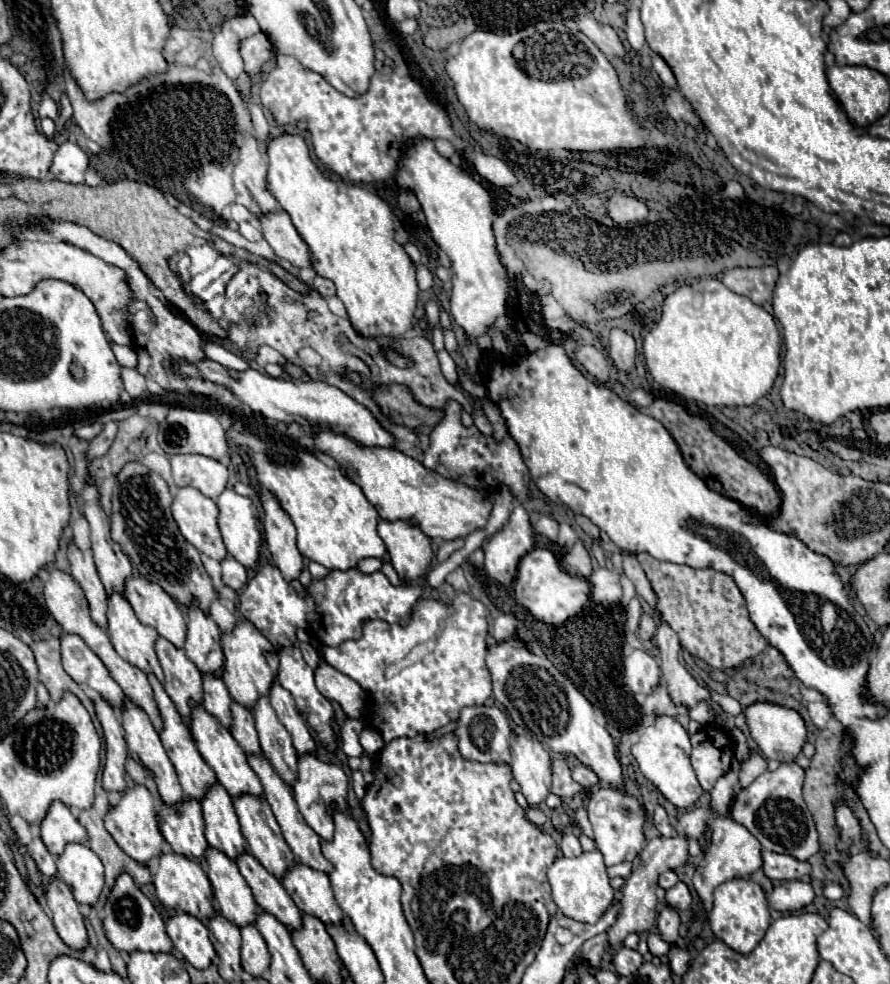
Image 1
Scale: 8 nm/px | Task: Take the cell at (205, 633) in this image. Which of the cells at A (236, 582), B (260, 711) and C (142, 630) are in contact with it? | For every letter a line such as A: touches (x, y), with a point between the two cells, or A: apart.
A: apart
B: apart
C: apart

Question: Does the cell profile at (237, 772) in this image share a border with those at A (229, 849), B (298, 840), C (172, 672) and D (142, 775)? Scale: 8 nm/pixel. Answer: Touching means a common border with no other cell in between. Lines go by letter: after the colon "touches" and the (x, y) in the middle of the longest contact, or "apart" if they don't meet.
A: touches (225, 789)
B: touches (257, 775)
C: touches (192, 712)
D: apart

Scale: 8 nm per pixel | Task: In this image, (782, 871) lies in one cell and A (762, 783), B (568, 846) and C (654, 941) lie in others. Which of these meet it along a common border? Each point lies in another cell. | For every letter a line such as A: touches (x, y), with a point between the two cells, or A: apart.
A: touches (785, 853)
B: apart
C: apart

